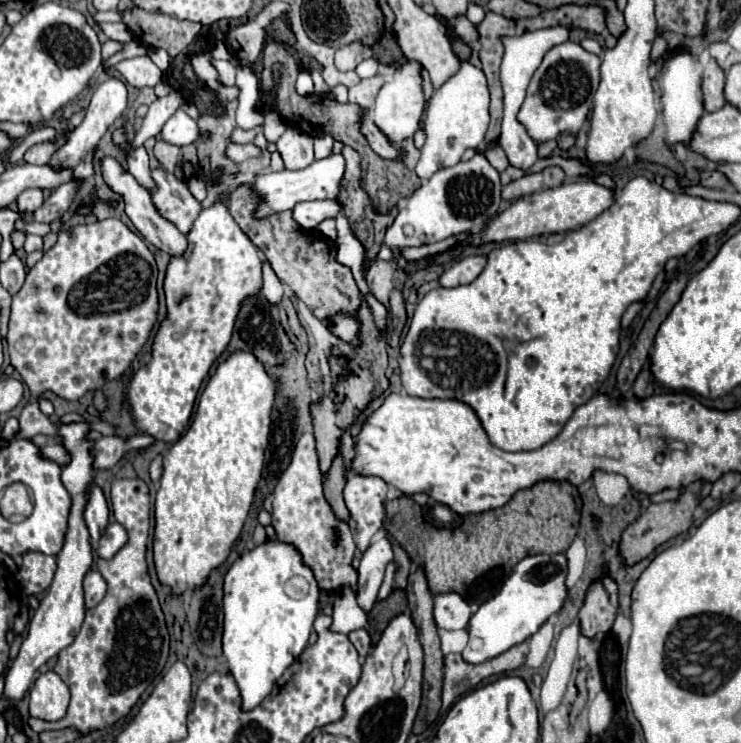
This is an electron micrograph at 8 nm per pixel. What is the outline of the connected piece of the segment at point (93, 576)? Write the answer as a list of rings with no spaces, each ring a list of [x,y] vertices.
[[[88,571],[84,577],[84,605],[86,609],[96,607],[106,595],[106,581],[98,571]]]

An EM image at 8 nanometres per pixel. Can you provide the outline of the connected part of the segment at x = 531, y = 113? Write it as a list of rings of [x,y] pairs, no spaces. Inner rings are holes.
[[[574,41],[560,43],[544,55],[540,67],[536,69],[530,81],[526,99],[518,111],[518,121],[526,127],[534,143],[540,145],[544,141],[558,139],[558,135],[562,133],[576,135],[580,131],[590,113],[592,99],[598,89],[600,81],[598,69],[600,69],[600,57],[584,51]]]

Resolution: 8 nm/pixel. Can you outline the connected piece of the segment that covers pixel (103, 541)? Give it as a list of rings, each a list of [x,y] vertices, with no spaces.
[[[112,523],[106,527],[106,531],[102,533],[96,553],[100,559],[112,559],[116,555],[116,551],[124,545],[124,541],[128,541],[128,535],[124,533],[124,527],[120,523]]]

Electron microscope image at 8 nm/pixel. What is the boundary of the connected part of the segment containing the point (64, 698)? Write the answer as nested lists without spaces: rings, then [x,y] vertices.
[[[42,673],[30,689],[30,715],[44,721],[58,721],[66,715],[70,701],[68,687],[54,673]]]

